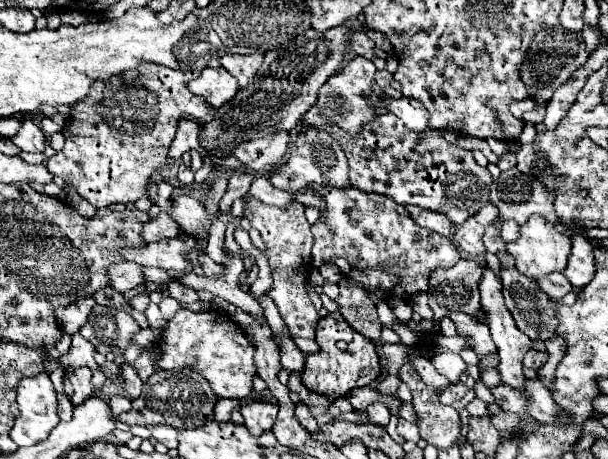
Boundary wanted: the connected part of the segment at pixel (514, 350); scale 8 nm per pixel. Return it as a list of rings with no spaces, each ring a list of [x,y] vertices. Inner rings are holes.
[[[488,268],[484,270],[482,282],[480,282],[480,294],[482,294],[482,310],[484,310],[484,314],[486,314],[486,324],[488,324],[488,328],[490,328],[490,332],[492,332],[492,340],[494,340],[494,344],[496,344],[496,348],[498,348],[498,356],[500,356],[498,370],[500,370],[502,382],[508,384],[508,386],[512,386],[514,390],[522,392],[524,386],[526,386],[526,376],[524,376],[524,372],[522,372],[522,358],[524,358],[524,354],[532,348],[534,342],[532,342],[526,334],[522,334],[522,332],[516,328],[516,324],[514,324],[514,320],[512,320],[512,314],[508,312],[508,308],[506,308],[506,304],[504,304],[504,298],[502,298],[502,284],[500,284],[500,280],[494,276],[494,272],[488,270]]]

